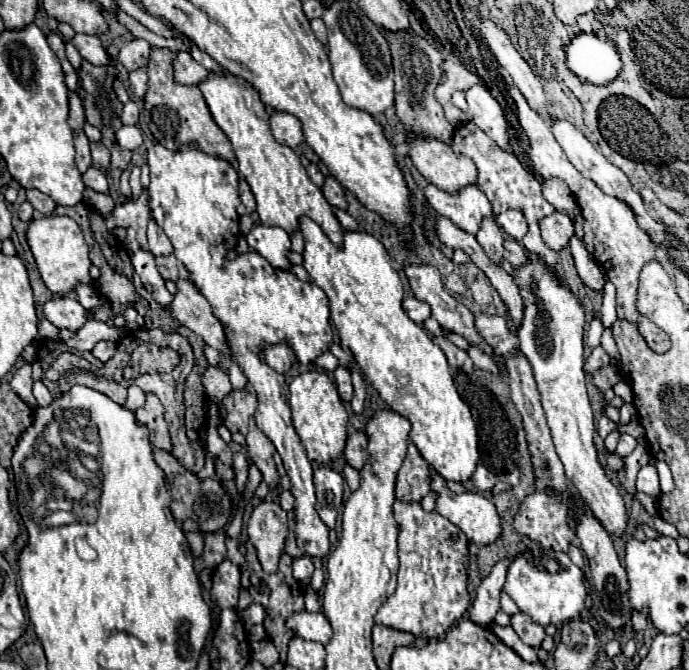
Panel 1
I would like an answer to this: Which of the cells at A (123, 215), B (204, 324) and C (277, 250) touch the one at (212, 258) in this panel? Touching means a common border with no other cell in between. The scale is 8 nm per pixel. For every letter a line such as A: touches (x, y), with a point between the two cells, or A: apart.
A: touches (148, 201)
B: touches (213, 315)
C: touches (268, 261)

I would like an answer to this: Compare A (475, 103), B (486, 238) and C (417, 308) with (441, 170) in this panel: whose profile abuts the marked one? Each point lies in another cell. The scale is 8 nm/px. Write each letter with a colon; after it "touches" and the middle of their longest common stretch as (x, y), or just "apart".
A: apart
B: apart
C: apart

